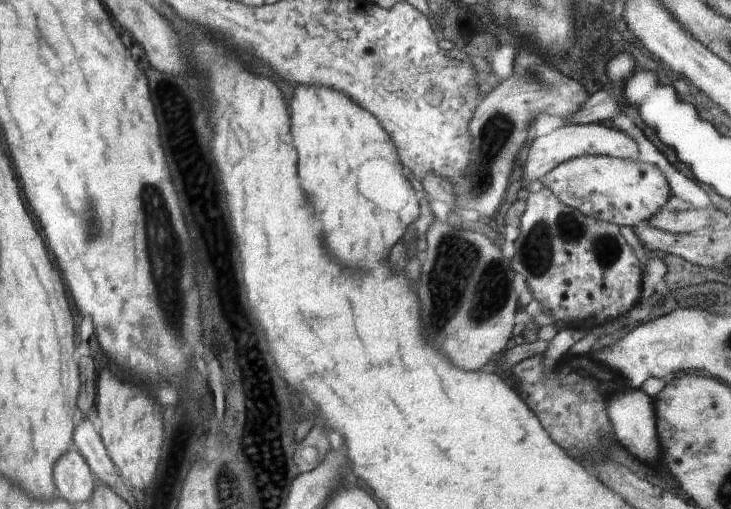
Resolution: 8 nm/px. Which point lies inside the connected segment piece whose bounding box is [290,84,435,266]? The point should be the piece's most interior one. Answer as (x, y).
(335, 136)

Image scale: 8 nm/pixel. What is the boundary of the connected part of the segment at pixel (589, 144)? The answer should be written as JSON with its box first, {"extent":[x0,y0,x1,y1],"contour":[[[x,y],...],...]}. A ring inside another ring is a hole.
{"extent":[523,124,640,181],"contour":[[[600,124],[565,125],[552,129],[547,131],[545,135],[536,137],[530,148],[528,148],[528,152],[527,162],[523,169],[524,181],[540,180],[560,163],[586,155],[604,155],[635,161],[640,160],[639,148],[632,140],[629,140],[618,129]]]}

